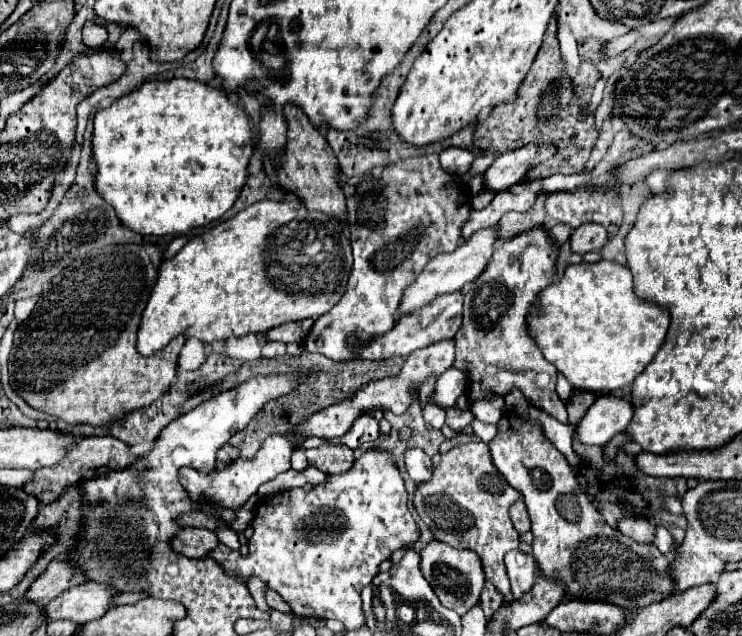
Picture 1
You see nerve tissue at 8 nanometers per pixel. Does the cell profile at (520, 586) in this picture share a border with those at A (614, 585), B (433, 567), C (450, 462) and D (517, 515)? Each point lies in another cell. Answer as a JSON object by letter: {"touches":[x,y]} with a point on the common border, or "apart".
{"A":{"touches":[535,564]},"B":"apart","C":{"touches":[507,573]},"D":"apart"}

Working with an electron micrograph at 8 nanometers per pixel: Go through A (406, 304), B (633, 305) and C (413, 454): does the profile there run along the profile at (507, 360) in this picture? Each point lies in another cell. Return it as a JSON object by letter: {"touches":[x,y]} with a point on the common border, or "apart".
{"A":{"touches":[488,262]},"B":{"touches":[530,334]},"C":"apart"}

